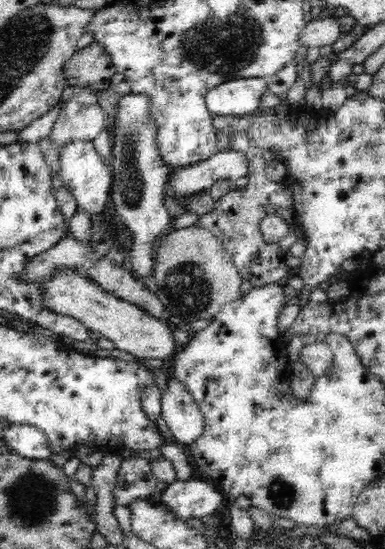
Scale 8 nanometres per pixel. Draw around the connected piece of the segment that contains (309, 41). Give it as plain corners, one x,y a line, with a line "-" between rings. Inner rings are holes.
336,16
311,19
299,32
299,46
319,48
332,45
337,38
341,38
341,26

